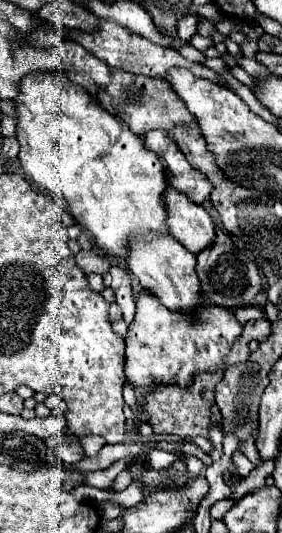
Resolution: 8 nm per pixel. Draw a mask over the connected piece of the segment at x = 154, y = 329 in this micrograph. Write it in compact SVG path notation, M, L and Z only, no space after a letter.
M140 292L136 298L136 316L130 322L130 330L126 336L126 378L128 382L134 384L136 390L140 392L150 392L158 384L174 384L174 386L190 386L194 380L194 374L200 370L216 370L224 358L228 356L228 350L232 342L242 334L242 326L236 320L232 312L226 308L216 308L216 304L202 302L200 304L200 320L184 320L180 312L172 312L164 308L152 292Z

